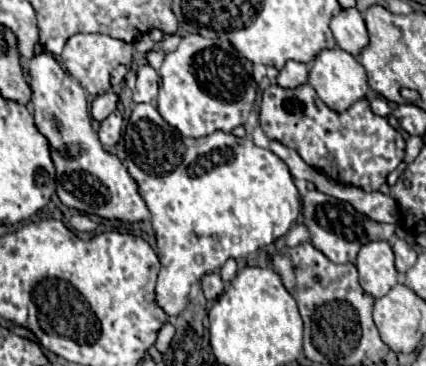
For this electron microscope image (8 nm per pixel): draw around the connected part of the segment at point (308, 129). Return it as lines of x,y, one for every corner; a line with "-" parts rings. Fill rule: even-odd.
277,84
265,88
259,122
269,140
279,140
297,150
309,166
315,166
331,180
357,186
365,192
379,190
385,184
387,174
393,172
405,156
403,136
387,118
373,114
365,98
355,102
347,112
337,114
319,100
309,84
293,90
285,90

